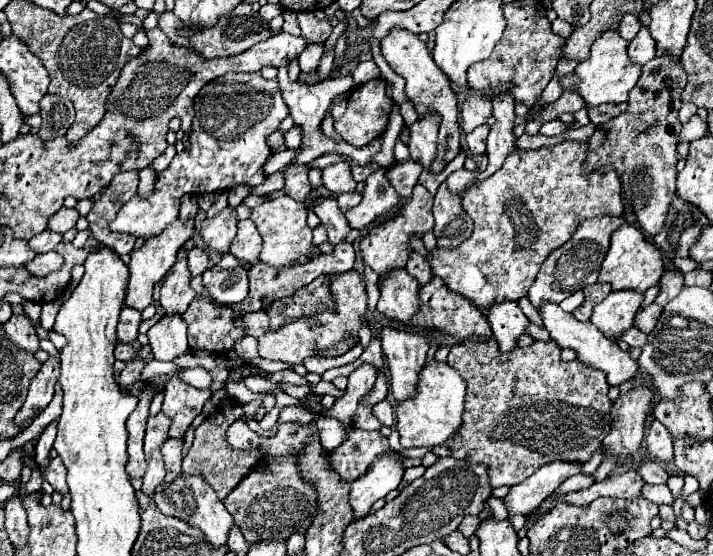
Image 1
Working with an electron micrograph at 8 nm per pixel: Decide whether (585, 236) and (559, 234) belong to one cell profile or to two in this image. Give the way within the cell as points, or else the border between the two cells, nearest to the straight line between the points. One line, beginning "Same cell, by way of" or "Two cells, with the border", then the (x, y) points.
Two cells, with the border (540, 269), (541, 264), (558, 247), (564, 246), (565, 242), (568, 242), (573, 237), (574, 231), (577, 231), (581, 222), (606, 215), (619, 216)

